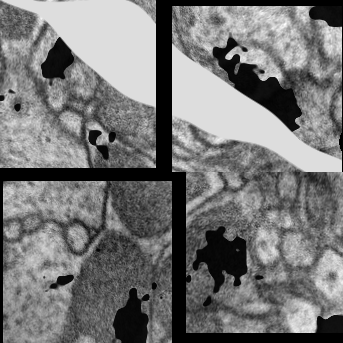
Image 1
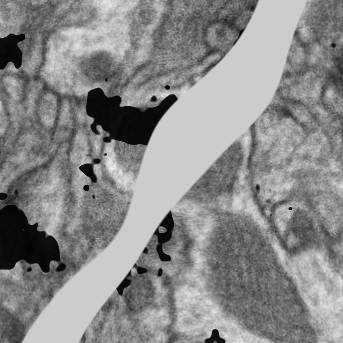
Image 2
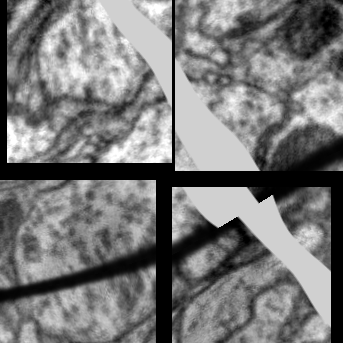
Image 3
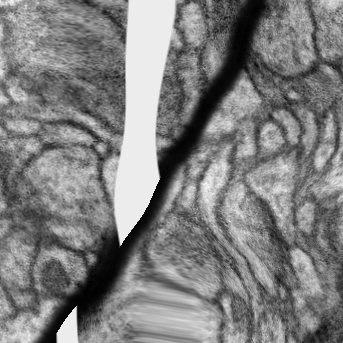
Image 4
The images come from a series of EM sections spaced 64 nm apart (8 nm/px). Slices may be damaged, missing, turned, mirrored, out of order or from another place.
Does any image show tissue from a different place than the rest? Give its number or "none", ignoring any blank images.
3

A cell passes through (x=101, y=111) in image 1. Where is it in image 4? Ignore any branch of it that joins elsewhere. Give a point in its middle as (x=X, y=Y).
(x=55, y=49)

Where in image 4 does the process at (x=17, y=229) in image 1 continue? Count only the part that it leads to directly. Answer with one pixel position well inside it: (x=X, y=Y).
(x=22, y=301)

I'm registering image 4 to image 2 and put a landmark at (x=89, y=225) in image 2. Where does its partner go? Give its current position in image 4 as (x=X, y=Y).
(x=222, y=250)

